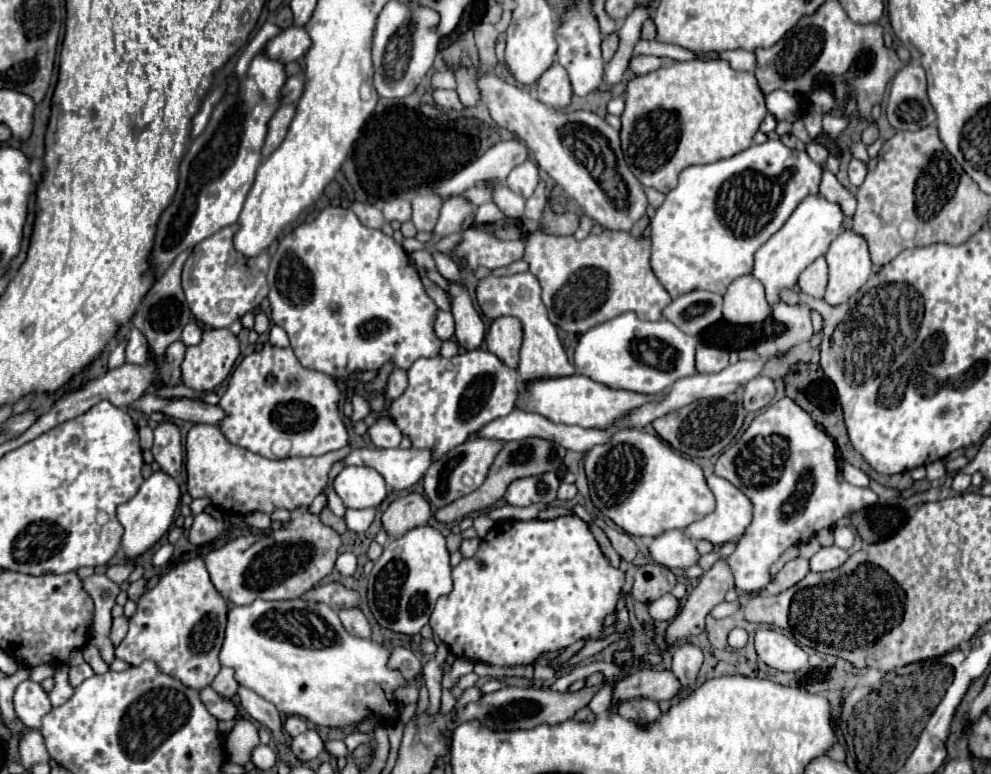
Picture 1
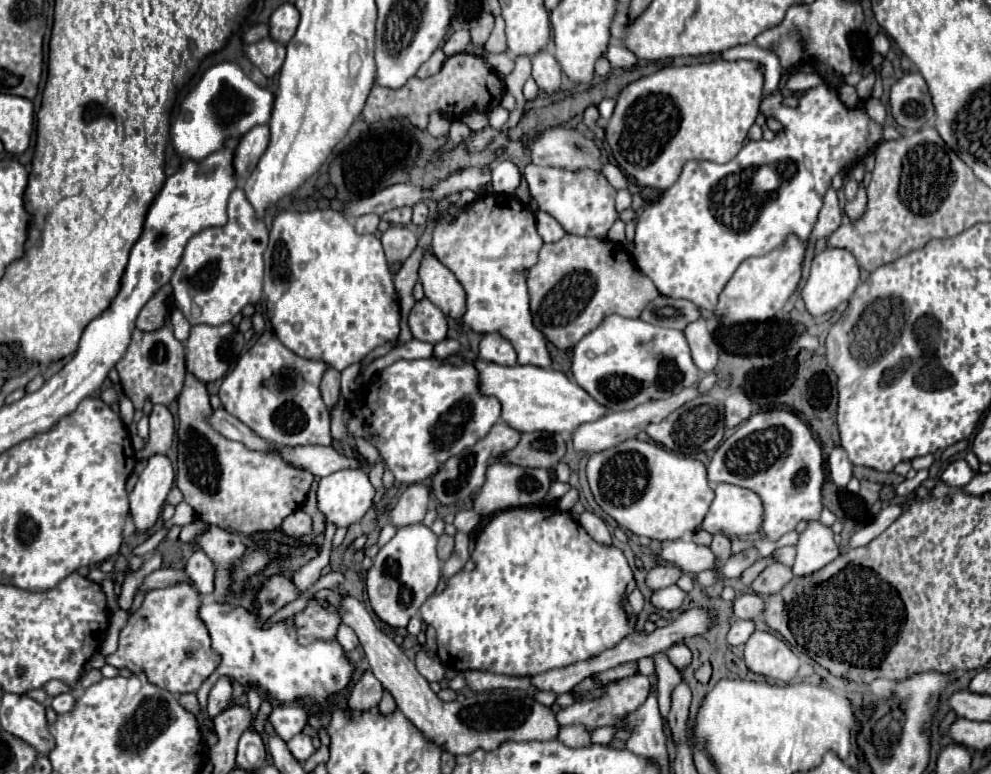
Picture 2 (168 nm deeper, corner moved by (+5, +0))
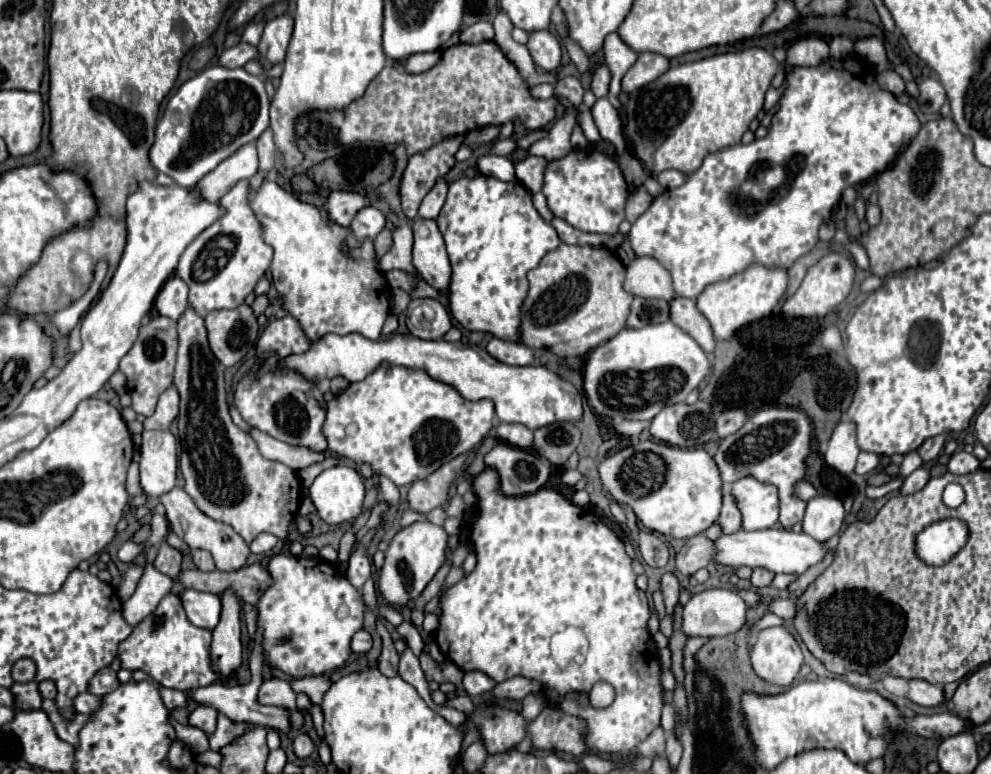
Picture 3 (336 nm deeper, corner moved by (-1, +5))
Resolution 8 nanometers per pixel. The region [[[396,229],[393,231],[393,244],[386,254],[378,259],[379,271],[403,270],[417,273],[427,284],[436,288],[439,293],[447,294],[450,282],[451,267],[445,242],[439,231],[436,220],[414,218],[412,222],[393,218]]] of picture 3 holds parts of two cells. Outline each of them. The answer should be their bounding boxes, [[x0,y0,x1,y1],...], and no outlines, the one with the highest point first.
[[409,218,451,294],[378,218,416,273]]

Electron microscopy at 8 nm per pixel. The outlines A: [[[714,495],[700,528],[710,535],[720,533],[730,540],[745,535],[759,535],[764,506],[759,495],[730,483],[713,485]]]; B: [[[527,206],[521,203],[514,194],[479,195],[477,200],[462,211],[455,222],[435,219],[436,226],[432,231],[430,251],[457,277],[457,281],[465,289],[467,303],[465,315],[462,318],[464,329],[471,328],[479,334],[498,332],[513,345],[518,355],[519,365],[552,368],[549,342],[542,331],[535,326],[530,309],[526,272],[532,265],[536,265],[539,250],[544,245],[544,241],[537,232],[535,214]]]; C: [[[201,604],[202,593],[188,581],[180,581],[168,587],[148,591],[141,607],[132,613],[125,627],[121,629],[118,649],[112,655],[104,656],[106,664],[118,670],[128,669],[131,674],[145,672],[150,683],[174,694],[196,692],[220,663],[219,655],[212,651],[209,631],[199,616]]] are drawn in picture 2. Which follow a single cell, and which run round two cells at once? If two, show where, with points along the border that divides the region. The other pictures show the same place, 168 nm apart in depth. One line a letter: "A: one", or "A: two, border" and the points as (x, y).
A: one
B: one
C: one

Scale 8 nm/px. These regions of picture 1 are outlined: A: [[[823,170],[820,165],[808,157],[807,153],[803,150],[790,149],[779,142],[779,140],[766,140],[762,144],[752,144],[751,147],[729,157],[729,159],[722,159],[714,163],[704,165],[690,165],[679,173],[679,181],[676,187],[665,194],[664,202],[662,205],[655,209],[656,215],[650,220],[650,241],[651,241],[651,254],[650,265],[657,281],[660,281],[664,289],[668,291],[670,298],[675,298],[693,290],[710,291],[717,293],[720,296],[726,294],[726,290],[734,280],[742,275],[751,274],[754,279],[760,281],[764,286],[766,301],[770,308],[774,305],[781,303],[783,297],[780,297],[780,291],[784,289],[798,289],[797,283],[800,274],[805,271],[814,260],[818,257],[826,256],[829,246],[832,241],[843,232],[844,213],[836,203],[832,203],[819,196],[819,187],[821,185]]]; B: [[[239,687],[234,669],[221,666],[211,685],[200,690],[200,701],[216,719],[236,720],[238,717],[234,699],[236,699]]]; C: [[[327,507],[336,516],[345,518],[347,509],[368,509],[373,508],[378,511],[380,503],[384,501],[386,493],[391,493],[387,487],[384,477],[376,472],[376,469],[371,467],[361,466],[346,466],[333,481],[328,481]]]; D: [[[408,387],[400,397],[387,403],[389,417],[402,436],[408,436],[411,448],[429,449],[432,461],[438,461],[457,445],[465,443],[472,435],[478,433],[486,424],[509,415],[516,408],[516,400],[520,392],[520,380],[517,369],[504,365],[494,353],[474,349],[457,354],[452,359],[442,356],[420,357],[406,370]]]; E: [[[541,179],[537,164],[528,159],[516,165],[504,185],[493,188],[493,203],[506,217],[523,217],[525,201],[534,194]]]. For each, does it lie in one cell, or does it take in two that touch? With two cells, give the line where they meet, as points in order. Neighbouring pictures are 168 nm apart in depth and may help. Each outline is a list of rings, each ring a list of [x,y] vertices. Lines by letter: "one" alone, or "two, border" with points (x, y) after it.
A: two, border (818, 196), (814, 194), (806, 196), (795, 207), (779, 229), (754, 254), (751, 273)
B: two, border (209, 686), (221, 696), (233, 700)
C: two, border (333, 481), (332, 488), (346, 510)
D: one
E: two, border (503, 185), (513, 192), (520, 194), (525, 200)

